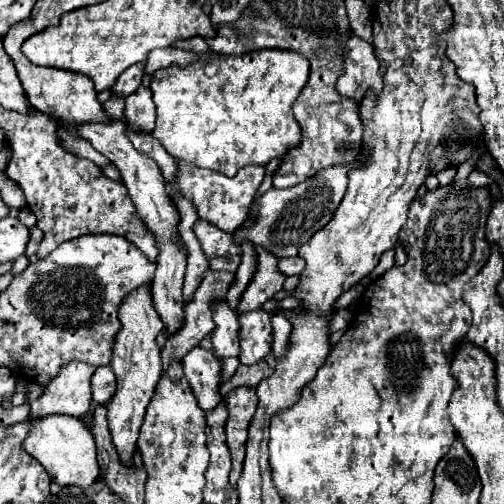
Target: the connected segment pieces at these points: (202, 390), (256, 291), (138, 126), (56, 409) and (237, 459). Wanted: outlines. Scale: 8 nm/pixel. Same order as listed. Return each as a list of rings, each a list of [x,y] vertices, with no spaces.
[[[197,346],[183,358],[185,376],[203,412],[213,410],[223,396],[219,394],[221,384],[221,364],[215,354]]]
[[[257,248],[257,254],[259,254],[259,266],[245,294],[241,296],[241,302],[237,306],[239,314],[261,308],[261,304],[271,300],[283,288],[283,282],[285,282],[285,276],[277,272],[279,260],[275,256],[269,256],[269,252],[265,252],[263,248]]]
[[[141,86],[133,96],[125,98],[123,120],[129,128],[137,132],[153,132],[155,128],[155,104],[151,100],[149,88]]]
[[[69,362],[59,370],[59,374],[45,386],[43,394],[35,398],[31,406],[33,418],[43,418],[49,414],[67,414],[81,418],[91,410],[91,376],[95,366],[85,362]]]
[[[233,388],[225,396],[225,404],[229,410],[225,432],[227,432],[227,446],[231,450],[233,458],[233,470],[231,470],[231,486],[237,484],[241,470],[243,470],[243,458],[245,458],[245,442],[247,442],[247,428],[249,422],[257,410],[257,394],[253,388]]]

